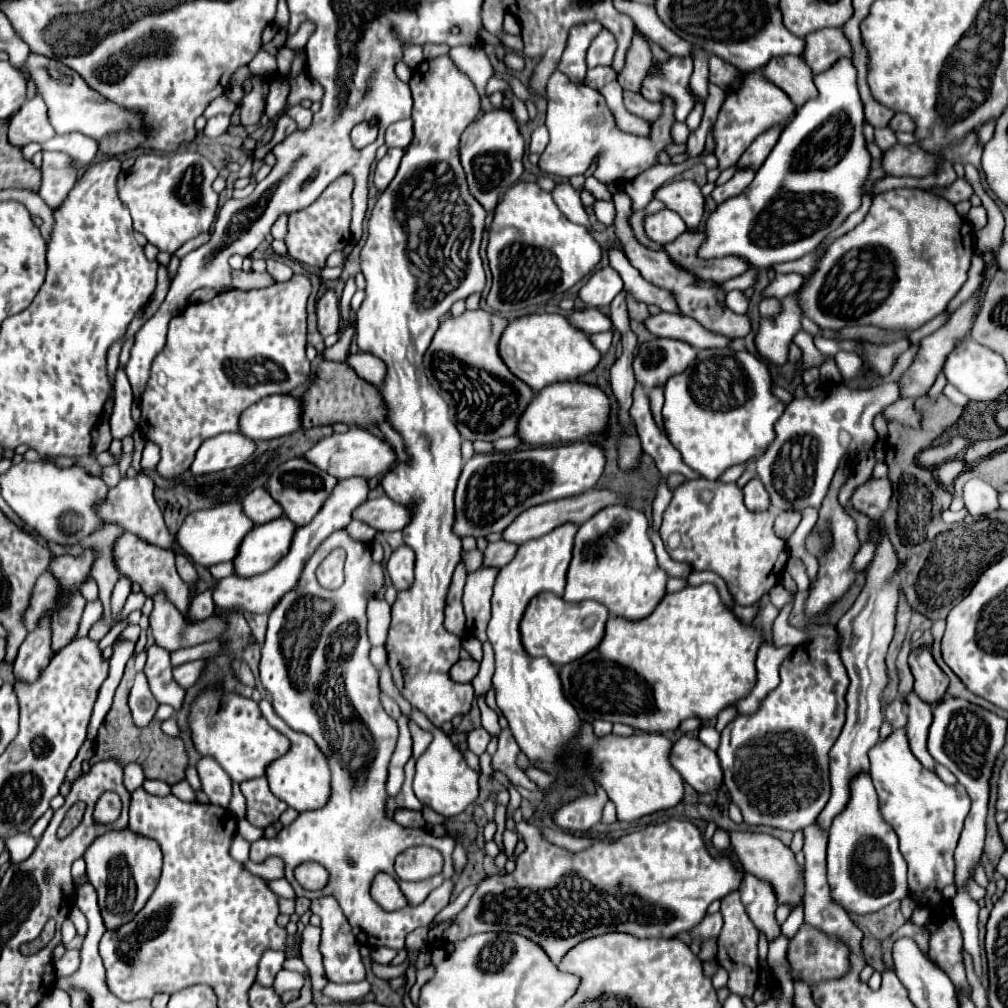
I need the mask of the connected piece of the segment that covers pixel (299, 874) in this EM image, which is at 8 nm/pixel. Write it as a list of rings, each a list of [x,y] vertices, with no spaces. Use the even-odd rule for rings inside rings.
[[[306,862],[296,868],[296,880],[306,888],[306,890],[318,890],[322,884],[328,880],[328,872],[316,864],[316,862]]]

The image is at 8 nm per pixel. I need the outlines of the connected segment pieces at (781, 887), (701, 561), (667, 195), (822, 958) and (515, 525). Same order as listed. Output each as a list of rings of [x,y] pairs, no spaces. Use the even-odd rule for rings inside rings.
[[[752,832],[730,834],[730,840],[734,844],[734,850],[736,850],[738,860],[744,866],[744,870],[748,870],[752,876],[756,876],[758,880],[764,880],[772,886],[778,906],[788,904],[790,910],[794,910],[798,906],[798,902],[804,900],[804,868],[794,860],[794,852],[788,846],[784,846],[774,836],[752,834]]]
[[[686,480],[664,510],[660,536],[676,562],[690,564],[694,572],[710,570],[724,578],[732,598],[740,606],[750,606],[768,594],[778,582],[788,560],[786,544],[774,534],[774,514],[750,512],[742,504],[742,490],[736,482]],[[776,570],[776,572],[774,572]]]
[[[678,180],[664,184],[656,198],[662,200],[670,210],[678,212],[688,228],[696,228],[704,214],[704,196],[692,180]]]
[[[806,924],[798,930],[788,948],[788,960],[792,964],[794,976],[800,974],[806,984],[844,976],[850,970],[848,956],[850,950],[842,946],[840,940],[806,928]]]
[[[592,488],[590,492],[584,492],[584,494],[578,494],[578,496],[570,496],[570,498],[562,498],[562,500],[554,500],[554,502],[544,502],[544,504],[538,504],[534,508],[528,508],[526,512],[522,512],[504,532],[502,532],[502,540],[506,542],[512,542],[512,544],[522,544],[526,540],[532,540],[532,538],[540,538],[544,532],[550,532],[554,530],[556,526],[560,524],[566,524],[566,522],[576,522],[576,524],[584,524],[590,516],[594,516],[598,510],[610,506],[610,504],[618,504],[622,502],[618,494],[610,492],[610,490],[596,490]]]

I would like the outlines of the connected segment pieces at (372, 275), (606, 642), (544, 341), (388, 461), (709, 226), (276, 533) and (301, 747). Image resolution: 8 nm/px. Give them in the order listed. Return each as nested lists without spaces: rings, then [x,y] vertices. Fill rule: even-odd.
[[[438,56],[416,66],[410,78],[410,90],[414,98],[414,140],[404,152],[398,174],[382,192],[372,210],[368,220],[370,234],[360,252],[360,270],[366,276],[366,300],[356,312],[356,342],[360,350],[378,356],[386,364],[386,378],[378,390],[384,400],[386,422],[402,436],[404,450],[408,454],[408,462],[400,462],[388,476],[382,478],[384,492],[394,502],[406,504],[410,508],[410,524],[406,524],[402,536],[404,544],[408,544],[416,554],[416,580],[412,588],[398,594],[392,606],[392,624],[386,640],[388,668],[392,670],[400,694],[412,706],[422,710],[434,726],[442,726],[454,716],[468,714],[474,700],[472,684],[458,684],[448,676],[450,664],[460,658],[460,638],[442,626],[444,598],[462,552],[460,538],[454,534],[454,490],[462,470],[462,436],[450,420],[448,404],[432,388],[422,360],[442,316],[448,314],[450,306],[456,300],[484,290],[486,274],[478,250],[484,232],[486,210],[468,190],[458,152],[460,134],[480,112],[480,96],[474,82],[456,68],[450,56]],[[440,162],[448,164],[448,168],[442,170]]]
[[[702,584],[702,586],[686,586],[678,592],[666,594],[660,604],[656,606],[656,610],[642,618],[642,620],[626,620],[620,616],[610,616],[606,622],[606,632],[602,642],[588,652],[586,656],[582,656],[580,660],[574,660],[570,664],[560,666],[560,682],[562,682],[562,690],[568,702],[572,702],[572,706],[576,708],[576,712],[580,714],[582,720],[586,720],[588,716],[592,720],[608,720],[608,722],[622,722],[632,726],[634,730],[642,730],[642,732],[672,732],[678,728],[678,724],[686,718],[700,718],[700,720],[710,720],[716,718],[728,704],[734,704],[742,698],[746,698],[750,694],[750,690],[756,684],[756,668],[754,668],[754,660],[756,660],[756,650],[758,646],[764,642],[762,632],[756,626],[744,626],[730,610],[724,608],[718,590],[712,584]]]
[[[532,314],[510,320],[498,342],[498,352],[508,370],[528,384],[532,392],[538,392],[554,382],[576,380],[594,370],[600,360],[600,352],[592,346],[588,336],[570,328],[568,320],[560,314]]]
[[[350,428],[344,434],[334,432],[330,436],[324,436],[308,452],[304,452],[304,460],[314,464],[316,468],[320,468],[322,472],[338,478],[338,480],[344,480],[344,478],[350,478],[350,476],[374,478],[376,474],[388,472],[388,470],[394,468],[392,448],[386,442],[378,440],[374,434],[358,430],[358,428]]]
[[[840,58],[838,62],[834,62],[832,68],[828,68],[826,72],[820,72],[814,76],[814,84],[818,88],[818,96],[810,98],[800,110],[796,110],[796,116],[794,120],[784,128],[778,144],[774,146],[774,150],[770,152],[770,156],[764,160],[764,164],[756,170],[756,176],[752,180],[752,184],[746,188],[746,192],[718,204],[718,208],[708,216],[706,220],[706,226],[704,226],[704,242],[702,242],[702,248],[698,248],[698,258],[702,260],[708,260],[708,258],[724,258],[724,256],[742,256],[746,258],[752,266],[758,266],[758,268],[770,268],[778,262],[788,262],[788,260],[798,260],[802,258],[804,254],[816,250],[820,246],[820,242],[830,234],[834,232],[846,218],[848,214],[852,214],[858,206],[860,206],[860,190],[862,190],[862,184],[864,180],[868,178],[868,170],[870,170],[870,154],[866,150],[866,142],[864,142],[864,136],[862,136],[862,122],[864,122],[864,112],[862,112],[862,102],[860,102],[860,96],[858,96],[858,86],[856,86],[856,72],[854,72],[854,66],[850,64],[848,58]]]
[[[284,516],[254,526],[238,546],[234,574],[240,578],[252,578],[274,568],[278,560],[286,556],[294,530],[294,524]]]
[[[261,700],[259,708],[266,720],[274,728],[280,728],[292,742],[290,752],[286,752],[286,756],[274,760],[274,764],[270,764],[270,768],[266,770],[272,794],[278,796],[280,800],[284,800],[290,808],[294,808],[298,812],[318,810],[318,808],[326,806],[326,802],[330,798],[330,766],[328,766],[328,758],[324,756],[324,752],[314,744],[314,740],[310,736],[288,728],[286,722],[282,718],[278,718],[278,714],[274,712],[274,708],[268,700]]]

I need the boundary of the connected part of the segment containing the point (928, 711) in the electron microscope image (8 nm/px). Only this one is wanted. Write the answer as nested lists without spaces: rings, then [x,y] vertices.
[[[912,692],[908,696],[908,726],[906,726],[908,740],[910,740],[910,750],[920,760],[920,764],[924,768],[934,772],[936,760],[926,750],[926,738],[928,738],[930,724],[932,724],[932,708],[926,702],[918,700]]]

